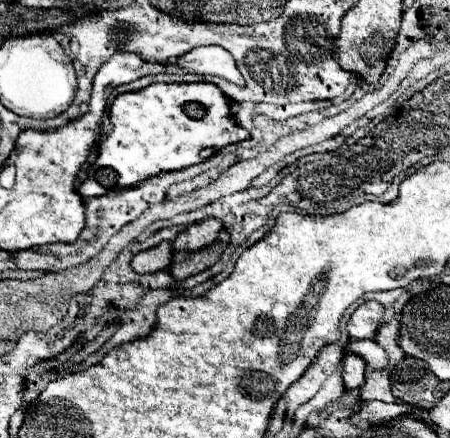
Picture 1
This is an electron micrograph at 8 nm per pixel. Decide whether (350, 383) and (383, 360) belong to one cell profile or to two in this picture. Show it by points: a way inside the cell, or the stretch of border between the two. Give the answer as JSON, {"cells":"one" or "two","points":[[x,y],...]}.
{"cells":"two","points":[[346,353],[357,354],[357,356],[361,356],[361,358],[364,358],[365,362],[367,363],[368,370]]}

